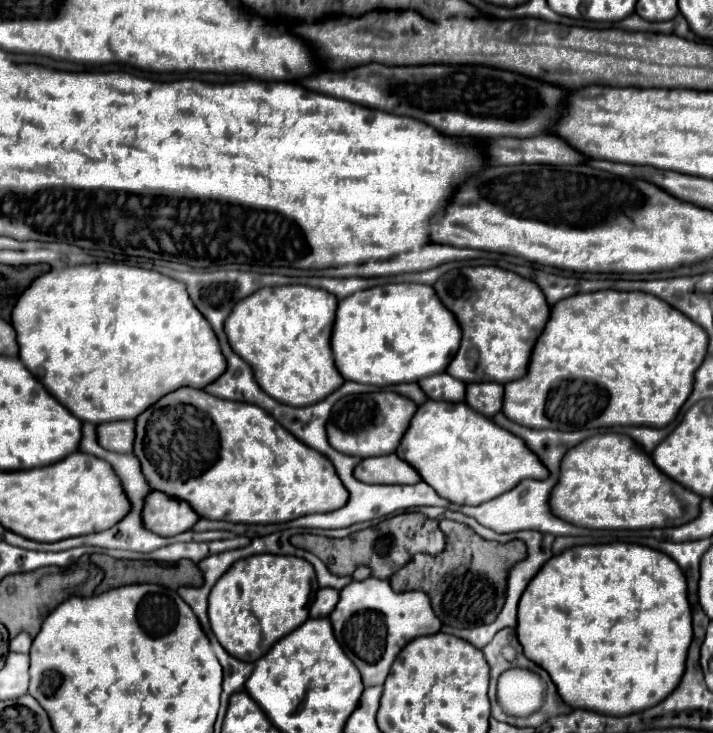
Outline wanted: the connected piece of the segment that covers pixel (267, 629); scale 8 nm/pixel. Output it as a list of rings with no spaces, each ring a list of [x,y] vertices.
[[[256,554],[232,564],[214,584],[208,604],[210,626],[222,648],[244,662],[256,662],[264,656],[282,636],[308,620],[308,608],[314,598],[314,576],[312,564],[296,556]]]

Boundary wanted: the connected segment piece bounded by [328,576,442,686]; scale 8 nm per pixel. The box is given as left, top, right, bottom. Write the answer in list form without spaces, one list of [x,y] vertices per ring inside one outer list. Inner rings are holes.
[[[372,576],[362,582],[350,582],[340,592],[340,602],[328,618],[342,650],[360,670],[364,686],[382,686],[398,652],[410,640],[436,634],[442,626],[424,592],[394,592],[388,580]]]

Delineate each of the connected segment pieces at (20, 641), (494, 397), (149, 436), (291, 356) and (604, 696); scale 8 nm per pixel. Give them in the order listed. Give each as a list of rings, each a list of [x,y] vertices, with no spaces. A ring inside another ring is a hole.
[[[20,632],[16,638],[12,638],[12,640],[10,640],[10,650],[12,650],[12,652],[28,654],[30,644],[32,644],[32,638],[30,638],[26,632]]]
[[[480,382],[480,384],[468,384],[466,386],[466,404],[480,412],[482,416],[492,418],[502,410],[502,398],[504,398],[504,386],[496,382]]]
[[[178,388],[136,418],[134,454],[152,490],[188,502],[200,518],[208,520],[278,524],[314,512],[332,512],[348,502],[348,490],[328,458],[296,440],[268,412],[254,404],[220,400],[196,388]]]
[[[312,286],[260,288],[234,304],[224,332],[268,396],[288,406],[310,406],[344,384],[330,352],[336,304],[334,294]]]
[[[612,542],[568,548],[562,554],[552,556],[540,568],[540,572],[530,580],[530,584],[524,590],[524,594],[520,598],[520,604],[518,604],[518,626],[516,626],[516,632],[518,632],[518,640],[520,640],[522,648],[524,648],[524,656],[530,658],[532,662],[540,664],[550,674],[552,682],[558,688],[560,698],[570,708],[588,708],[592,712],[604,712],[604,714],[610,714],[610,716],[634,714],[634,712],[640,712],[640,710],[656,706],[682,680],[688,648],[690,648],[690,642],[692,642],[692,636],[694,636],[692,634],[692,608],[690,608],[690,602],[688,602],[686,576],[682,574],[680,566],[670,556],[640,544]]]

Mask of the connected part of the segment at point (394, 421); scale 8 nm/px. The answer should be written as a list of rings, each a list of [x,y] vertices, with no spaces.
[[[372,392],[372,394],[354,394],[338,400],[332,408],[330,420],[326,424],[328,442],[342,454],[370,458],[380,454],[396,452],[410,418],[416,412],[416,404],[396,392]]]

